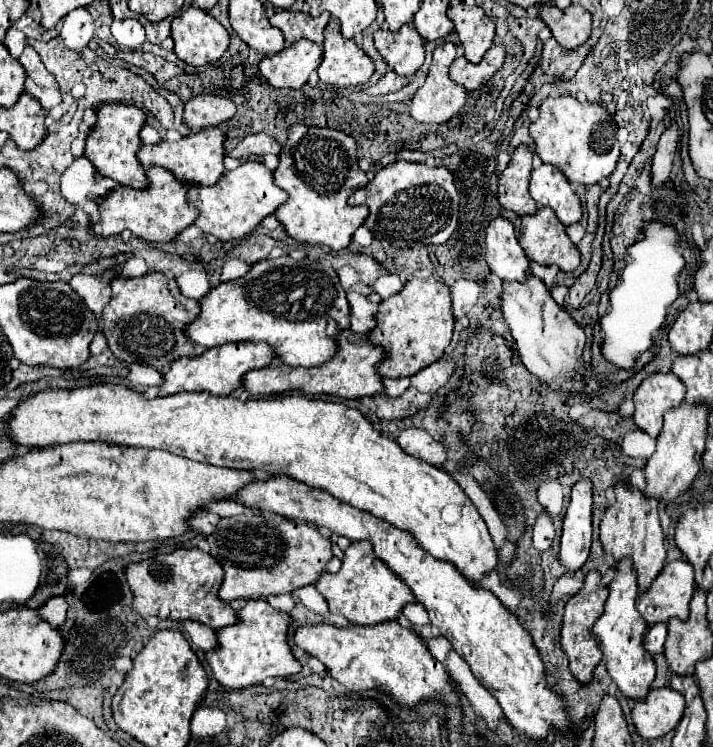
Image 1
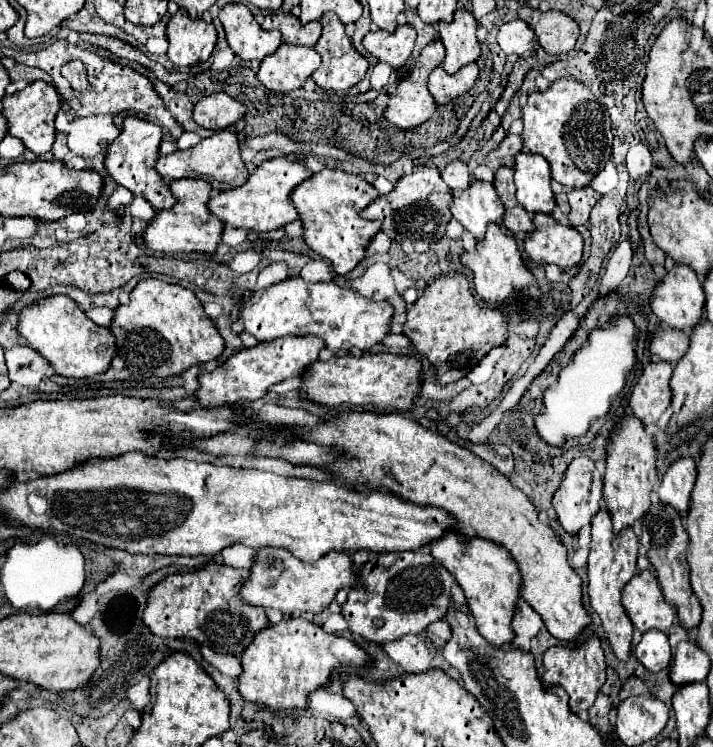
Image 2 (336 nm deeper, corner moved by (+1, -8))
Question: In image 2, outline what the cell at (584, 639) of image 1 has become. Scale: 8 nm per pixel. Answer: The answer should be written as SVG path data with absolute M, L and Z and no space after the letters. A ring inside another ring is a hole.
M590 636L584 644L580 646L552 646L544 652L544 674L542 674L542 684L544 688L550 686L560 686L566 690L566 694L570 696L568 704L570 710L574 714L588 710L594 700L598 690L602 688L604 680L606 680L606 660L604 660L604 652L600 646L600 640L596 636Z

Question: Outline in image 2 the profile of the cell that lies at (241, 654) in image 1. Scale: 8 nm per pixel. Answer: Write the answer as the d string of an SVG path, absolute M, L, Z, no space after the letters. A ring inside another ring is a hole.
M288 618L280 624L268 626L258 632L252 644L242 654L242 676L238 678L238 690L244 700L270 706L274 710L308 708L308 696L330 684L332 672L344 672L352 668L370 666L372 658L348 638L326 634L318 624L304 618Z

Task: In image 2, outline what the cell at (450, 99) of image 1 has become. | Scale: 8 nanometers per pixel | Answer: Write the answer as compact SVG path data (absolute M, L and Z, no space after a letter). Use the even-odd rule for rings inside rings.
M436 38L432 40L428 46L422 48L420 56L414 60L412 68L408 70L408 74L404 74L404 78L398 80L396 84L396 90L390 94L390 100L388 100L388 106L384 108L384 118L392 124L396 124L398 128L402 130L408 130L408 128L416 128L420 126L422 122L426 122L434 112L436 112L436 102L434 98L430 96L430 92L426 90L426 80L430 76L430 72L440 66L444 60L444 46L442 42Z

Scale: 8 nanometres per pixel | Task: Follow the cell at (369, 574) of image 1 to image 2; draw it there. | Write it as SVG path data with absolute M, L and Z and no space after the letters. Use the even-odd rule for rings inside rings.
M428 550L424 554L376 554L364 564L358 578L364 588L358 586L350 590L348 600L342 606L342 616L354 634L376 644L386 644L406 634L420 634L428 624L442 620L450 608L450 592L456 584L452 574L436 562Z

